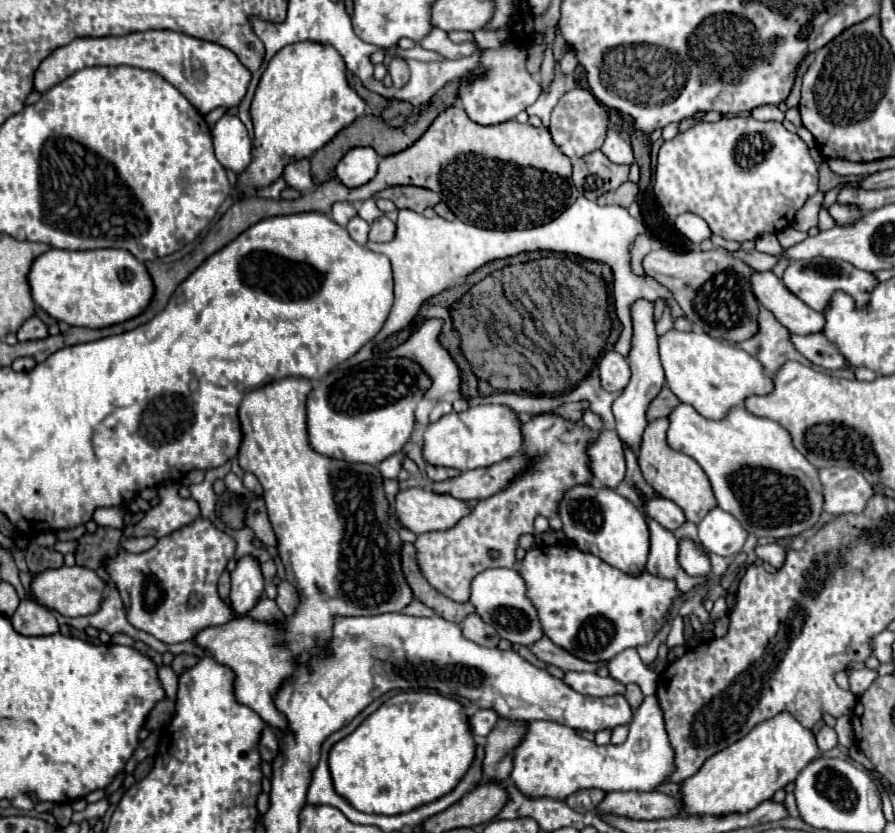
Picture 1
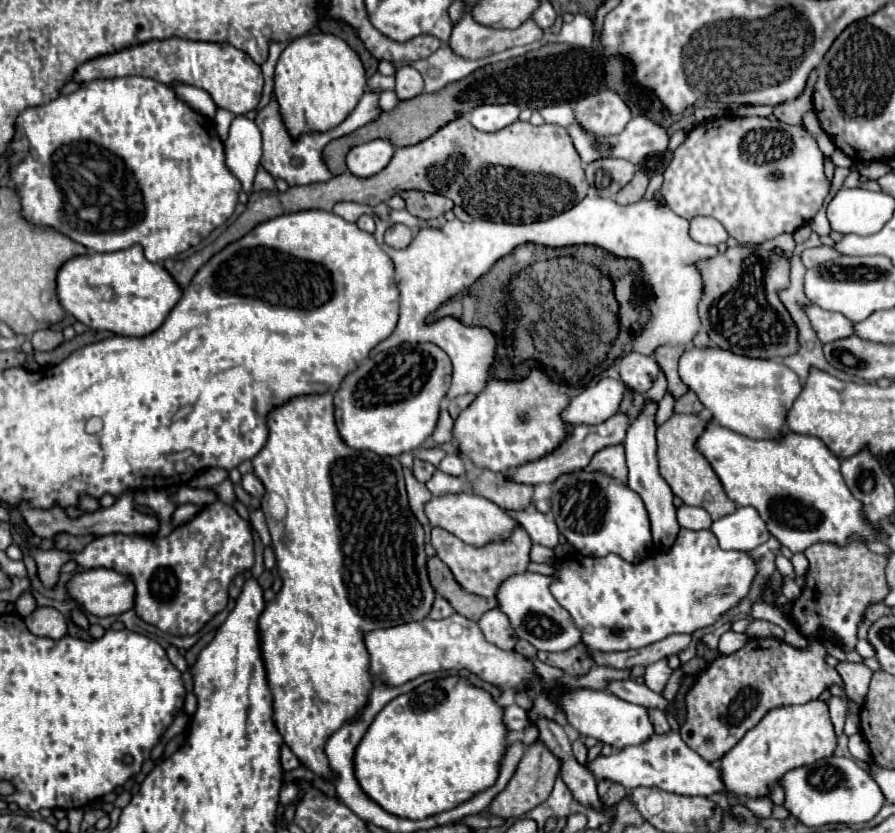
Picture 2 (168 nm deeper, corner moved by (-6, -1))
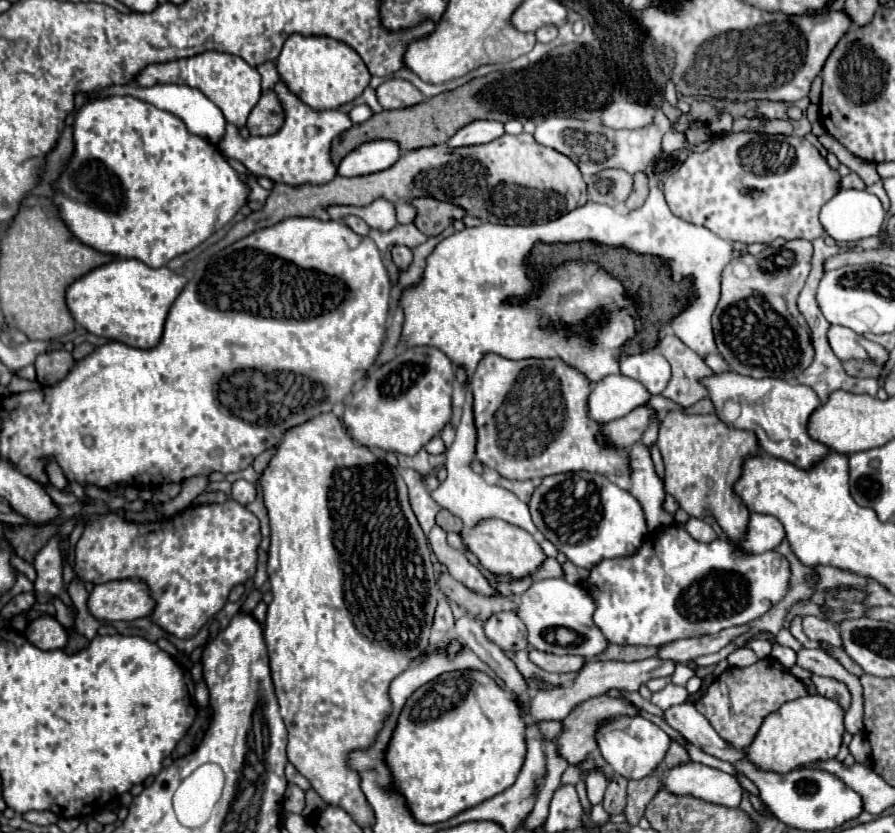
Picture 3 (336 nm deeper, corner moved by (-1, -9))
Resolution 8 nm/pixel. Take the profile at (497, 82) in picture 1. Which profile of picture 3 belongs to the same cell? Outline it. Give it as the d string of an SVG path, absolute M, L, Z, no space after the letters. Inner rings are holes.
M474 120L460 128L448 142L448 148L462 148L462 146L478 146L488 144L504 134L504 124L494 120Z

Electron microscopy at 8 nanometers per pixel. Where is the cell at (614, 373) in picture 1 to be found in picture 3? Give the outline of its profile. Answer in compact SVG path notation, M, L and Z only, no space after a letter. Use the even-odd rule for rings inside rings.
M656 350L622 358L620 370L624 376L642 382L646 390L650 390L650 394L660 394L668 386L672 376L668 360Z

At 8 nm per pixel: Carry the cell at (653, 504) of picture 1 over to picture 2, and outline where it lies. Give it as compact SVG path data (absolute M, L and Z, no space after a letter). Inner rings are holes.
M683 504L683 506L677 508L677 522L679 522L681 528L707 530L711 526L711 516L703 508Z

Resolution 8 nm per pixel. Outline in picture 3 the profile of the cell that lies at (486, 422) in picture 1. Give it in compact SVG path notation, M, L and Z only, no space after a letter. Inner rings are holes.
M484 354L470 386L478 428L476 458L500 476L526 480L580 470L606 476L630 476L628 452L598 440L602 424L588 416L590 380L564 360L508 360L498 354ZM516 388L518 394L514 392Z

